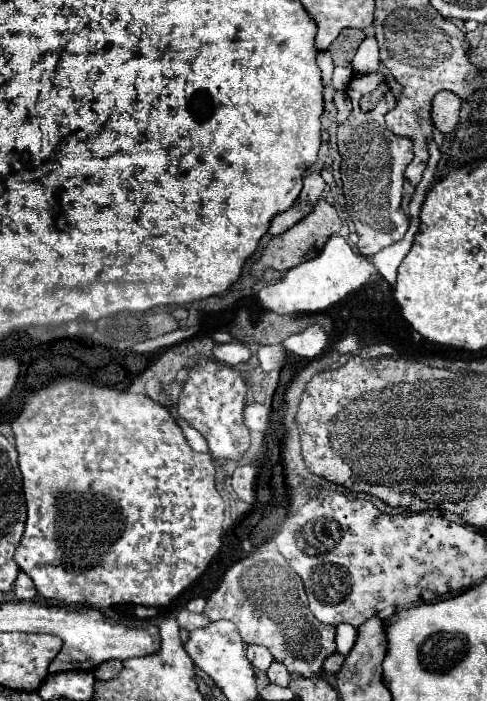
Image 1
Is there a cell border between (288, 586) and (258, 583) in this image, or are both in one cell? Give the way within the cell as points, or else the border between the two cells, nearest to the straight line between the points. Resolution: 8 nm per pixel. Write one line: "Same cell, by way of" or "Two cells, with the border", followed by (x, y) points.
Same cell, by way of (272, 592)

